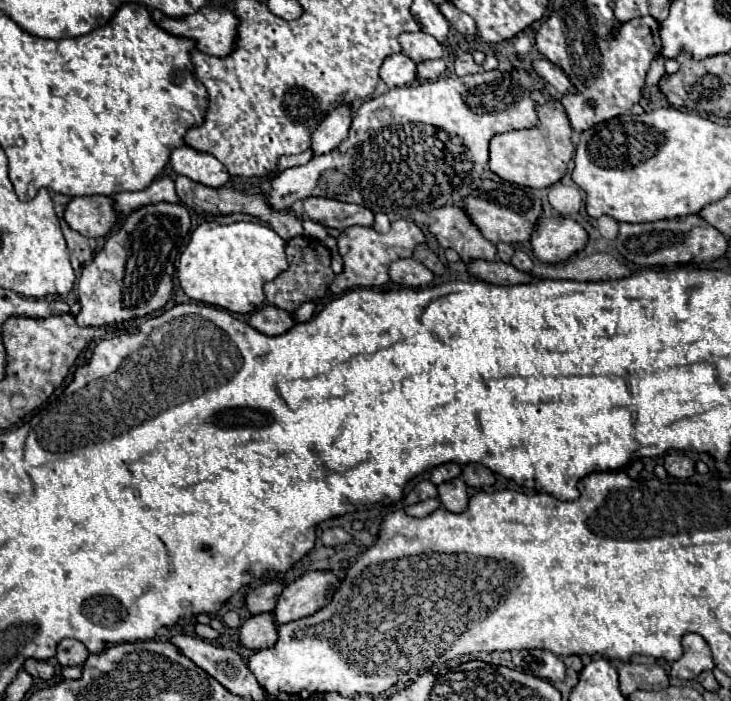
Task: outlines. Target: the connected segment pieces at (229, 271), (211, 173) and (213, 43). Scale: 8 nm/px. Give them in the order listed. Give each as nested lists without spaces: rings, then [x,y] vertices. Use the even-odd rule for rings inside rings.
[[[202,222],[190,236],[188,246],[184,248],[180,262],[178,262],[178,280],[184,290],[184,294],[196,302],[212,304],[218,308],[224,308],[228,312],[236,314],[250,314],[264,302],[264,290],[262,286],[270,280],[274,280],[280,272],[288,268],[286,256],[284,256],[286,242],[268,226],[264,224],[252,224],[252,222],[234,222],[228,226],[222,226],[218,222]]]
[[[180,146],[172,152],[172,168],[176,174],[182,174],[198,184],[210,186],[210,188],[222,188],[228,182],[228,170],[226,166],[216,160],[212,154],[198,152],[190,146]]]
[[[212,7],[204,18],[202,10],[188,14],[180,20],[164,18],[160,26],[176,36],[186,36],[196,40],[196,48],[210,56],[228,56],[236,50],[236,34],[240,18],[228,8]],[[209,21],[209,22],[208,22]]]

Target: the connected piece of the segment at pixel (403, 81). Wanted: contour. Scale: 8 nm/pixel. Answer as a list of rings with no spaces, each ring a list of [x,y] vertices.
[[[402,52],[392,54],[380,68],[380,78],[388,86],[406,86],[416,78],[416,64]]]

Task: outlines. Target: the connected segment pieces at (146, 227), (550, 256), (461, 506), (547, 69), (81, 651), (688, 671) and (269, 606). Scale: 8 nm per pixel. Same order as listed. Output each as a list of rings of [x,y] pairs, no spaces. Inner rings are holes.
[[[160,202],[134,210],[116,234],[110,234],[104,248],[82,268],[78,280],[80,314],[78,326],[116,326],[144,318],[164,308],[172,296],[174,262],[188,238],[190,214],[180,204]]]
[[[542,218],[532,234],[532,250],[542,262],[562,262],[580,252],[588,242],[588,232],[572,218]]]
[[[454,478],[438,486],[438,498],[448,512],[460,514],[468,508],[468,492],[462,478]]]
[[[546,58],[534,62],[534,72],[544,82],[552,84],[560,94],[576,94],[576,88],[572,86],[572,80],[568,78],[568,74],[564,74],[564,70],[560,70],[560,66],[548,62]]]
[[[62,640],[58,644],[56,658],[60,666],[82,666],[88,658],[88,648],[76,640]]]
[[[694,632],[684,634],[682,648],[684,648],[684,654],[672,664],[672,676],[682,680],[692,680],[700,672],[714,668],[710,646],[700,634],[694,634]]]
[[[272,580],[272,582],[266,582],[258,588],[254,588],[248,596],[246,596],[246,606],[252,614],[260,614],[260,612],[268,612],[268,610],[274,610],[276,608],[276,602],[278,602],[278,596],[280,592],[286,588],[286,582],[284,580]]]

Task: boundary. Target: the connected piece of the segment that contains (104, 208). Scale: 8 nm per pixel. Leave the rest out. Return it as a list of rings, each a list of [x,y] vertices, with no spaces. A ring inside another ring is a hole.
[[[76,196],[68,202],[66,212],[64,212],[64,220],[68,222],[68,226],[72,230],[80,232],[86,238],[102,238],[116,226],[116,222],[120,220],[120,214],[114,208],[112,196]]]

